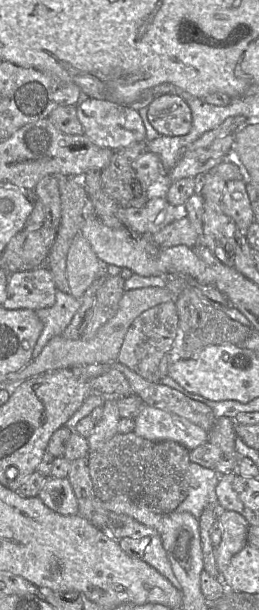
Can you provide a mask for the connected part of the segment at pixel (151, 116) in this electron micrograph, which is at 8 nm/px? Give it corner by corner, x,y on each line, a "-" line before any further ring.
170,94
156,96
146,108
149,122
161,136
182,136
191,129
190,107
179,96

